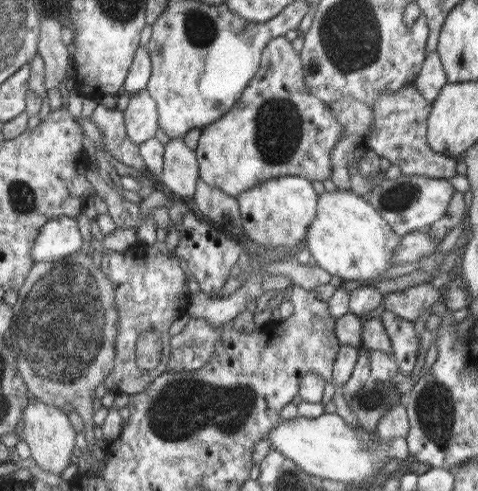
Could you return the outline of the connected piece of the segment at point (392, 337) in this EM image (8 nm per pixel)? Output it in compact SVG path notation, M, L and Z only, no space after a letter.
M385 308L381 312L379 320L381 320L383 328L387 330L387 336L389 336L389 342L391 342L391 356L397 360L399 372L403 376L411 374L411 370L417 362L415 354L417 354L417 348L419 348L415 324L411 324L403 318L397 318L397 314L393 314Z

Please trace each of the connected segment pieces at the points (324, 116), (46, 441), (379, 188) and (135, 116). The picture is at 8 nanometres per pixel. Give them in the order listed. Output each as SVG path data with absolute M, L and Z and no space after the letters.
M283 36L273 38L261 56L261 66L249 86L243 90L237 104L223 114L213 124L201 128L199 144L195 146L197 162L199 162L199 178L205 180L211 186L217 186L217 190L223 190L229 196L237 196L243 190L249 190L251 186L265 182L269 178L281 178L281 176L299 176L307 178L309 182L317 180L329 180L331 178L331 150L335 144L343 138L343 128L335 118L331 118L331 112L327 110L327 104L319 98L315 98L307 86L305 86L305 66L301 60L301 54L297 54L289 40Z
M33 398L31 404L25 404L25 410L21 414L21 424L23 424L21 438L29 444L31 458L37 462L37 466L53 474L61 474L61 470L71 462L71 456L77 454L75 430L71 428L69 418L61 414L61 410L57 410L55 406L49 406L39 398Z
M401 174L397 180L383 178L381 184L375 184L371 192L367 192L363 198L387 220L393 232L399 236L405 236L409 232L419 232L429 228L429 224L441 220L445 216L449 200L453 198L455 190L445 178L419 178L419 176L405 176Z
M149 90L129 92L129 106L123 110L127 134L135 144L141 144L155 136L159 126L157 102L151 98Z

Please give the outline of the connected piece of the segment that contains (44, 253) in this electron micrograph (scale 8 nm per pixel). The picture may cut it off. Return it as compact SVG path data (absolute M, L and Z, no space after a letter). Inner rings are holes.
M51 218L45 222L31 246L31 258L35 262L57 262L69 254L77 254L85 248L85 242L77 230L75 218Z

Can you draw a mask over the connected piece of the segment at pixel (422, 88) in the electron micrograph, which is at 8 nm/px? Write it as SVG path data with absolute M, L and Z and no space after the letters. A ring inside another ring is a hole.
M437 50L427 52L427 58L423 62L421 72L417 74L413 86L427 98L427 100L435 100L439 96L439 90L447 84L447 76L443 70L443 62Z

